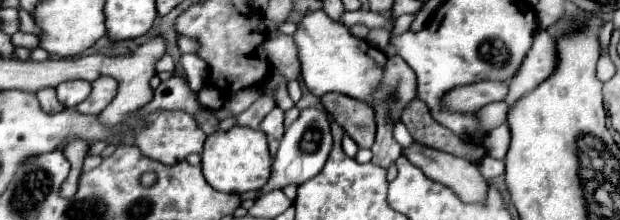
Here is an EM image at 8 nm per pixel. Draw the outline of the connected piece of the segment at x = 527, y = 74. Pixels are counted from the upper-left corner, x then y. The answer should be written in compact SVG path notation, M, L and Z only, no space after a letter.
M540 29L534 37L534 45L530 47L530 53L524 57L520 69L510 81L510 90L505 98L508 107L514 105L516 97L522 97L534 87L538 87L538 83L544 81L544 77L548 77L550 71L554 71L554 65L556 65L554 39L552 35L548 35L548 31Z

